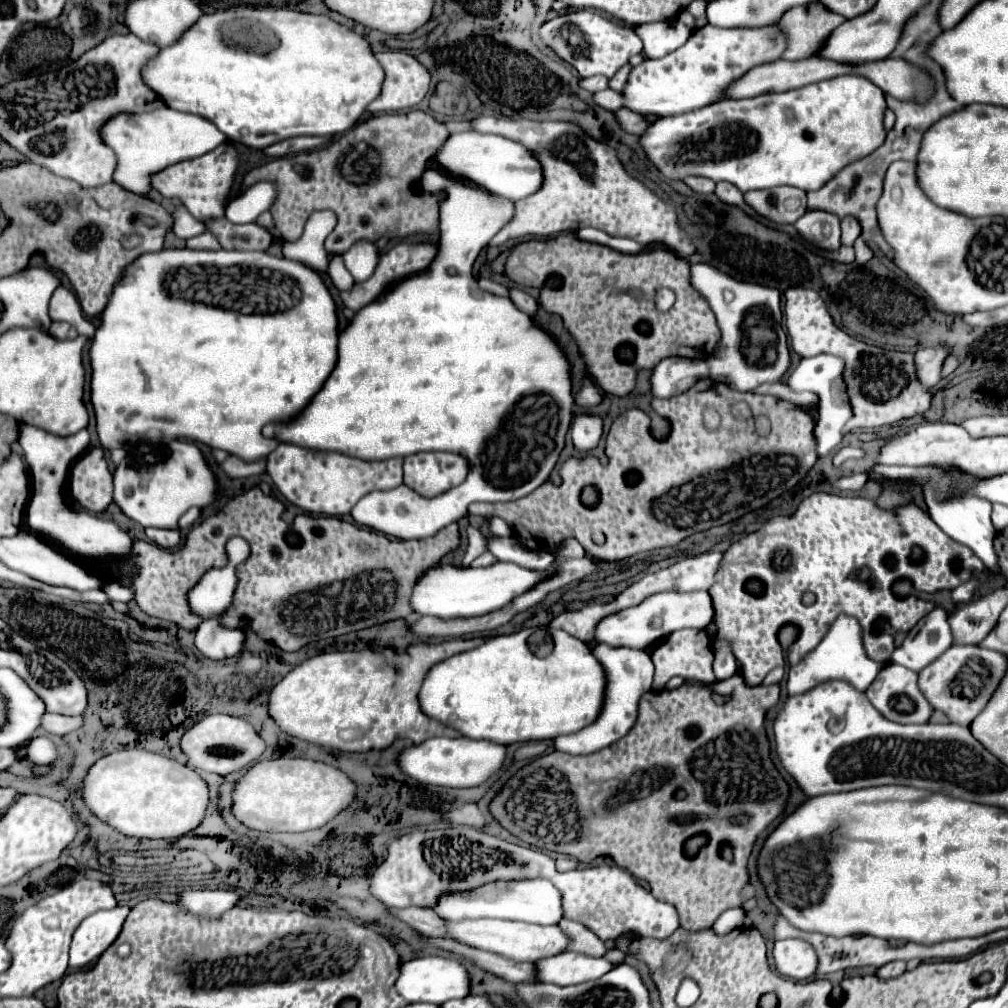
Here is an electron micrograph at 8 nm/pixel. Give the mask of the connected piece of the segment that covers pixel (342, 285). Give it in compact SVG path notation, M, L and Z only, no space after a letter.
M339 255L333 257L331 265L329 265L329 277L333 281L333 285L339 289L339 291L349 291L349 287L355 283L353 277L349 275L349 271L345 269L343 265L343 259Z

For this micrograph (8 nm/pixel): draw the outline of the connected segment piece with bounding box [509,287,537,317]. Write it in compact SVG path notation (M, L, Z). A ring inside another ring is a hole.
M513 287L513 289L509 289L509 297L511 297L511 301L513 301L521 311L525 311L525 313L531 315L531 317L535 317L535 313L537 313L537 301L535 301L529 293Z

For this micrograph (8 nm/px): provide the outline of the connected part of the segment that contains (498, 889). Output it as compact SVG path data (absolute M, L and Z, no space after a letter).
M527 879L527 881L495 881L485 887L477 887L469 893L443 895L435 907L435 913L447 921L461 919L509 919L537 925L557 925L563 919L561 893L549 879Z

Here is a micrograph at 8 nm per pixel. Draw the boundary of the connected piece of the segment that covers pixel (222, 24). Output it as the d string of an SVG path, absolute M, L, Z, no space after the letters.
M235 6L226 10L217 10L211 14L204 14L173 47L165 47L159 51L157 57L153 57L143 71L145 83L155 89L165 103L171 109L177 111L185 111L185 113L195 113L201 115L205 119L211 119L219 131L223 131L231 141L241 143L245 147L251 149L265 149L277 141L285 141L289 137L297 137L297 135L339 135L345 133L349 129L355 127L355 123L359 121L359 117L365 113L365 107L381 93L381 83L385 81L385 71L381 71L381 63L377 63L369 41L347 29L345 25L329 19L327 15L311 15L311 13L301 13L297 9L292 9L287 6L272 7L272 6Z

